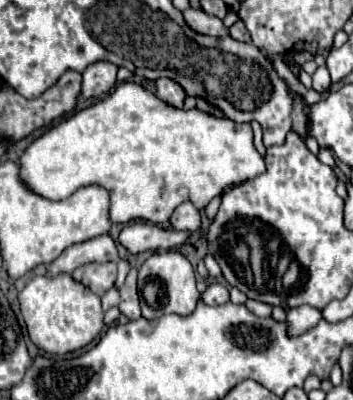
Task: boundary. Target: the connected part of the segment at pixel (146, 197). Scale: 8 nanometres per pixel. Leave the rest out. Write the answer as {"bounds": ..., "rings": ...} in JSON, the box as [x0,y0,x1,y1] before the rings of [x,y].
{"bounds":[20,82,266,224],"rings":[[[124,82],[120,86],[116,86],[116,90],[112,94],[108,94],[104,100],[98,100],[96,104],[84,108],[84,110],[78,110],[74,112],[72,116],[68,116],[66,120],[62,120],[60,124],[48,128],[40,138],[36,138],[22,154],[20,154],[20,178],[24,182],[24,186],[42,196],[42,198],[48,198],[48,200],[66,200],[70,194],[74,194],[78,188],[82,186],[102,186],[108,190],[110,194],[110,220],[112,222],[118,222],[118,224],[128,224],[130,220],[146,220],[146,222],[154,222],[154,224],[162,224],[170,218],[170,214],[176,210],[176,206],[180,206],[182,202],[186,200],[192,200],[194,206],[198,210],[202,210],[214,196],[222,194],[224,188],[228,186],[234,186],[234,184],[240,184],[248,178],[256,178],[258,174],[262,174],[266,170],[264,166],[264,158],[256,152],[254,148],[254,142],[252,142],[252,128],[250,124],[236,124],[228,118],[214,118],[210,114],[204,114],[196,108],[192,110],[180,110],[180,108],[172,108],[168,106],[166,102],[162,102],[160,98],[156,98],[152,92],[148,92],[146,88],[142,88],[140,84],[134,84],[134,82]]]}

